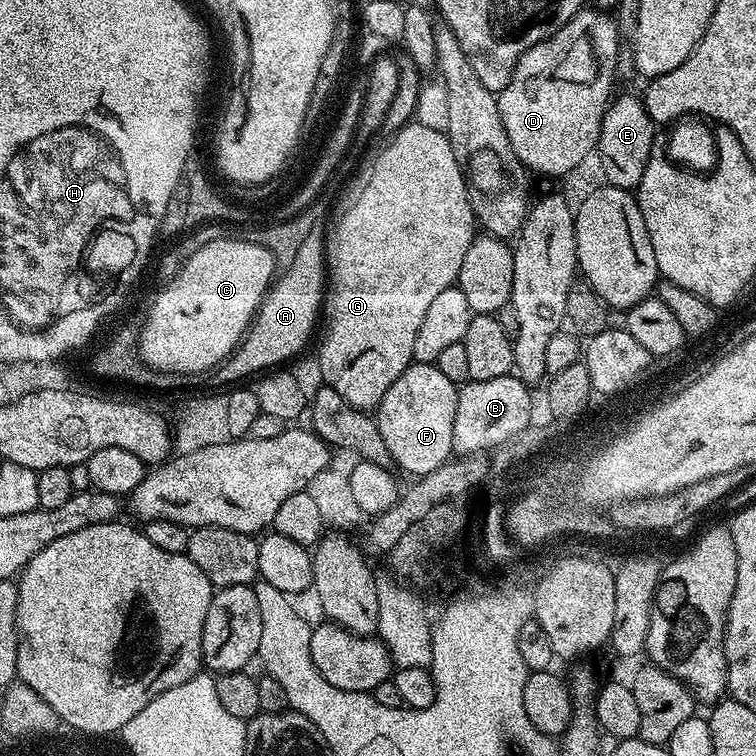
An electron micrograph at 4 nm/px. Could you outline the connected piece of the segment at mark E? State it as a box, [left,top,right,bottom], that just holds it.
[596,95,658,190]

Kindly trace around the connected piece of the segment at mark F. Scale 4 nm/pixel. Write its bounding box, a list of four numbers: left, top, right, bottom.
[374,364,458,478]

